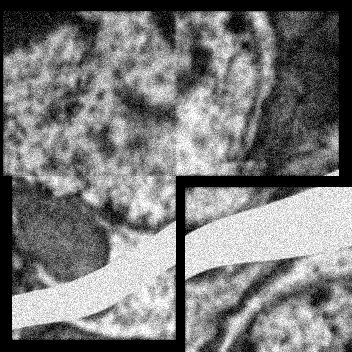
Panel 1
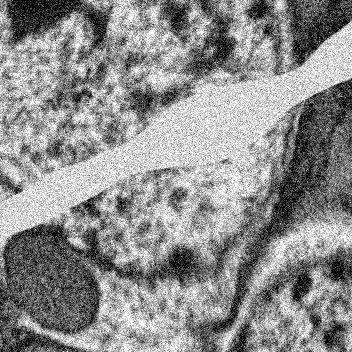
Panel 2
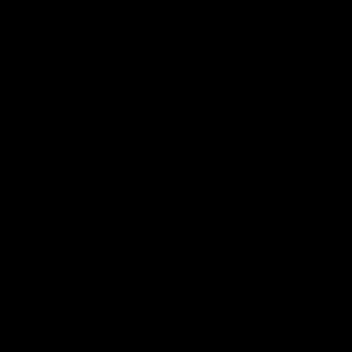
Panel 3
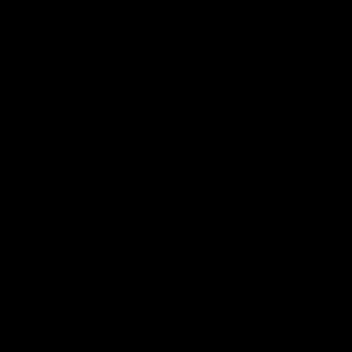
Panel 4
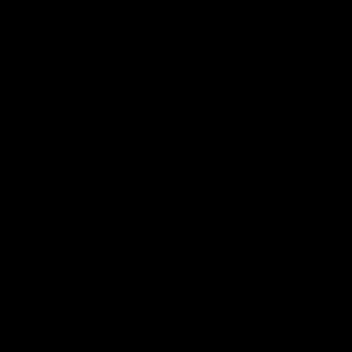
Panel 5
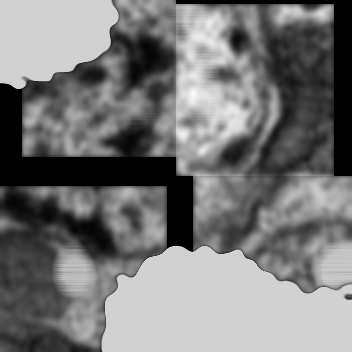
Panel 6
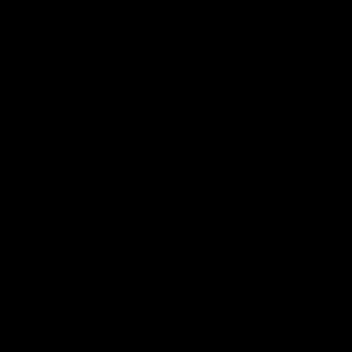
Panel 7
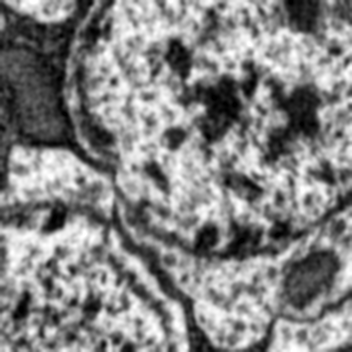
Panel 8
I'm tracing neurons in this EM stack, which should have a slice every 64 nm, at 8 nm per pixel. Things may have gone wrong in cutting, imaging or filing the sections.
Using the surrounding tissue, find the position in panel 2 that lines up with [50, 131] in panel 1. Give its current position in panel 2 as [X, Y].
[56, 115]

